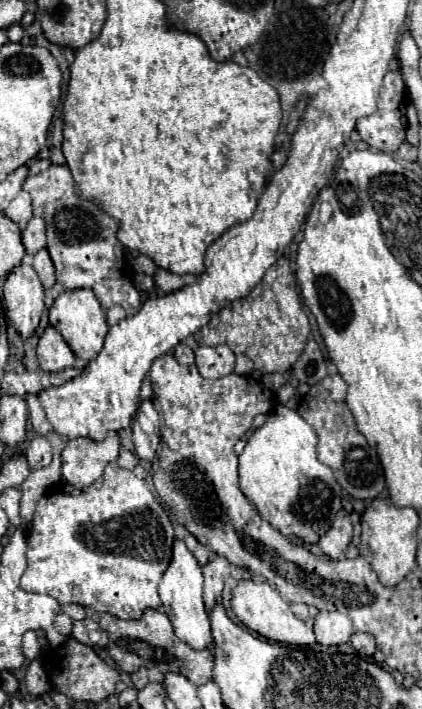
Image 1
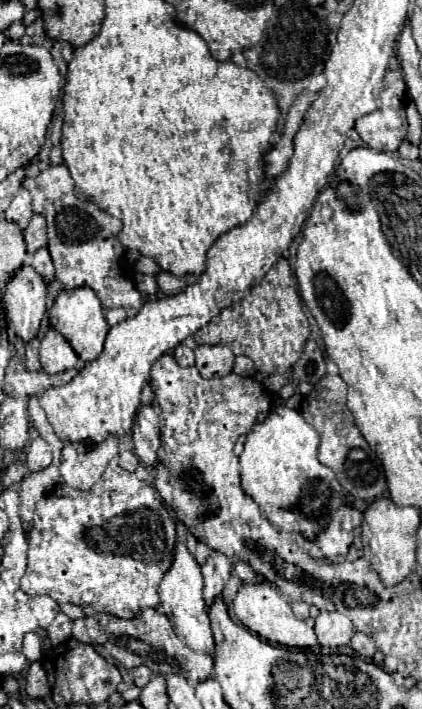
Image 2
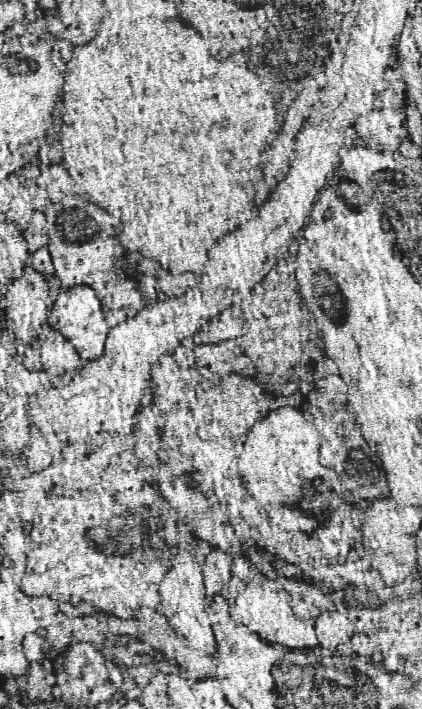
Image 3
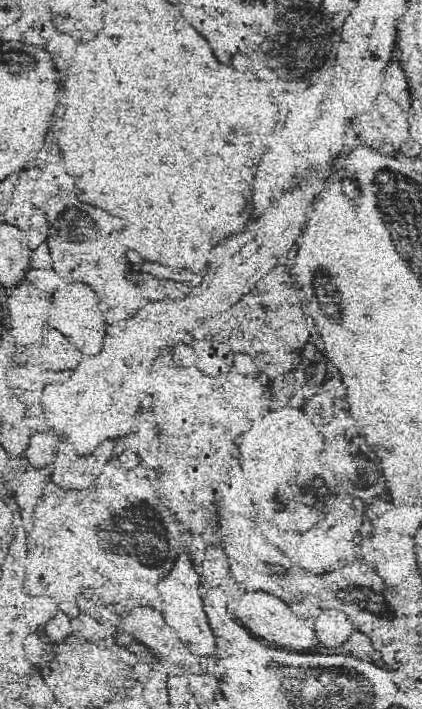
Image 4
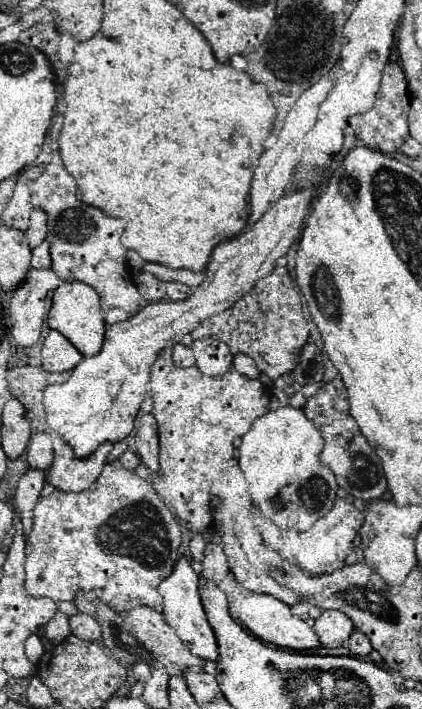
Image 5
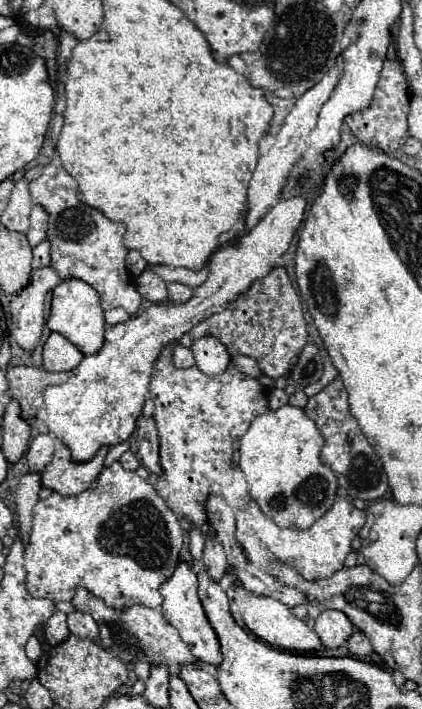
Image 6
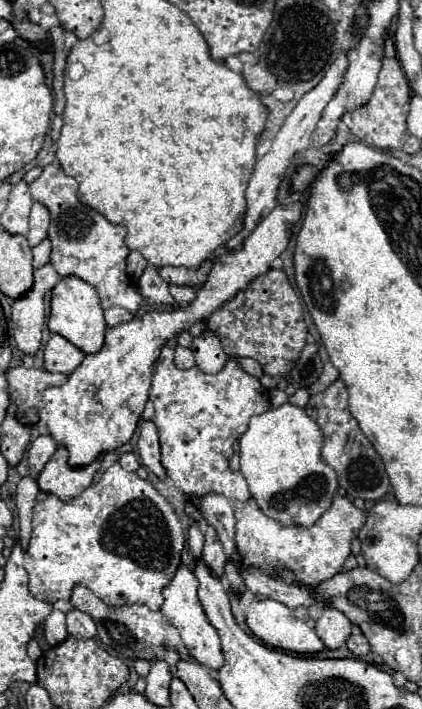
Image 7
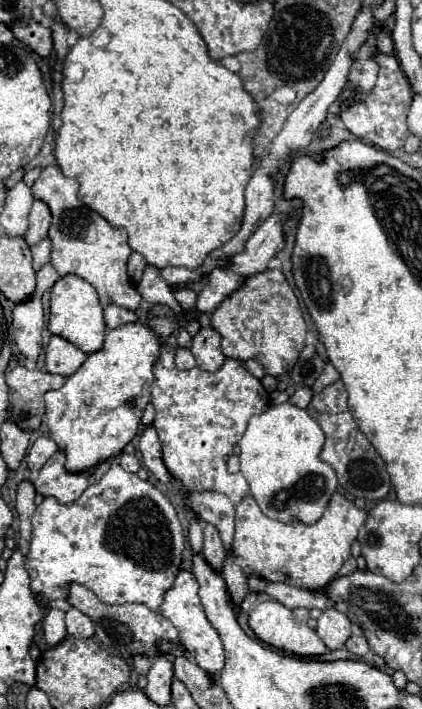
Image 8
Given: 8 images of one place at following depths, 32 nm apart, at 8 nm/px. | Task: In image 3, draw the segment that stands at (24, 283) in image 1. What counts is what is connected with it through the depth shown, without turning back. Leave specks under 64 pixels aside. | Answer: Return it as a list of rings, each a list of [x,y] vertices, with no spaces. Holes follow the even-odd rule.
[[[28,266],[12,284],[8,284],[6,314],[18,342],[28,344],[34,338],[40,338],[42,322],[48,318],[46,298],[50,288],[60,288],[60,282],[54,276],[44,276]]]

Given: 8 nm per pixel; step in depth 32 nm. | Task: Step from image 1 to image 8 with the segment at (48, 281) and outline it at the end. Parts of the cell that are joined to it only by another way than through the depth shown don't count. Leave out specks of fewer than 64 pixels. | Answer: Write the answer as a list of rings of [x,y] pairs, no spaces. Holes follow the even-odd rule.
[[[44,238],[42,242],[38,242],[36,246],[32,246],[32,256],[34,256],[34,270],[40,270],[44,264],[50,262],[50,240]]]

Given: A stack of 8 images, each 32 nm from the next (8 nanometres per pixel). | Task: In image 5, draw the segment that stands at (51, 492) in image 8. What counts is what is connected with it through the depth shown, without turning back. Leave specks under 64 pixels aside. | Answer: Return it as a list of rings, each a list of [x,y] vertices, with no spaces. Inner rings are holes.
[[[56,442],[56,454],[46,482],[64,492],[82,492],[100,476],[112,444],[102,444],[92,456],[78,458],[66,442]]]

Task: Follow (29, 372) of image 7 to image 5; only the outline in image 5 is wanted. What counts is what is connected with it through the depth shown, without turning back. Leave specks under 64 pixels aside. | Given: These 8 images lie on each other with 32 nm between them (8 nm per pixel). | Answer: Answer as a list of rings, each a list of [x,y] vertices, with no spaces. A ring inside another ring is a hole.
[[[16,366],[8,370],[8,384],[10,384],[10,392],[22,400],[28,402],[32,394],[38,394],[40,390],[44,390],[48,384],[54,382],[66,382],[70,376],[70,372],[60,372],[60,374],[52,374],[46,372],[44,368],[32,368],[32,366]]]

